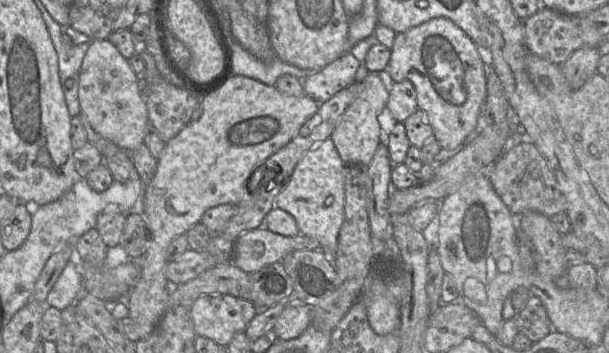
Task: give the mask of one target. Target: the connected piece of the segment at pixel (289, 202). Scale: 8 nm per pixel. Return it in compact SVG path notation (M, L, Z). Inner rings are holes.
M327 138L304 153L287 185L275 198L275 207L291 214L297 222L299 232L315 238L326 259L332 262L344 220L345 167L332 139Z

